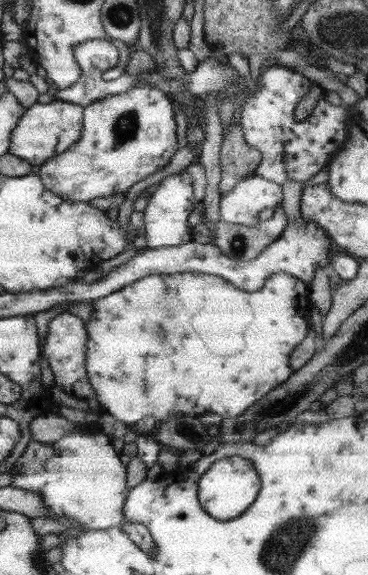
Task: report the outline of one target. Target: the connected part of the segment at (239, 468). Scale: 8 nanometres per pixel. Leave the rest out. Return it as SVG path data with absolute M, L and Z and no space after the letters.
M226 456L212 464L200 477L197 495L200 506L210 517L227 521L244 513L256 500L260 489L259 474L255 471L251 460L241 456Z

